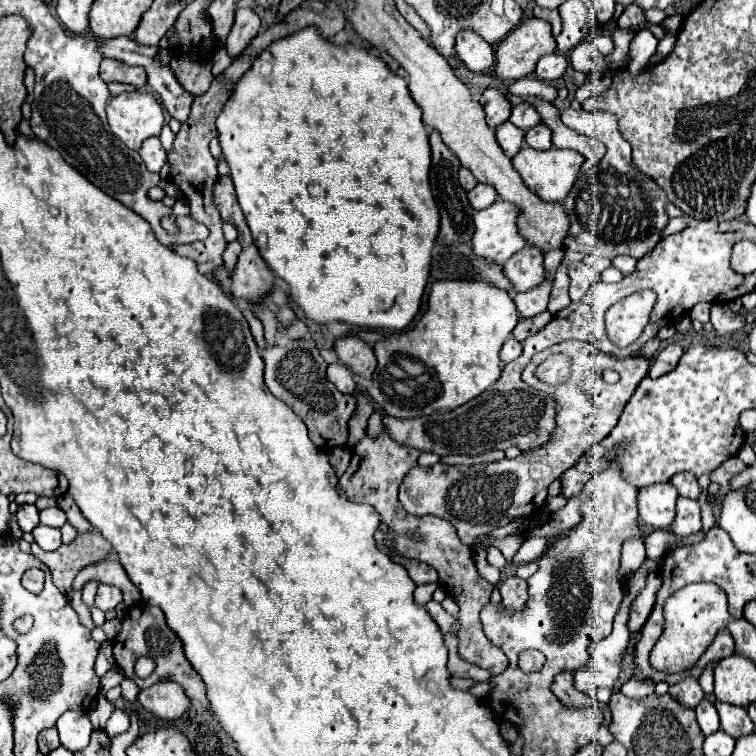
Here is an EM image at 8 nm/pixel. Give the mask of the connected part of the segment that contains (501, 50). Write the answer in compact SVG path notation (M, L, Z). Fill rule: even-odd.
M522 20L496 50L496 76L504 82L514 82L534 72L540 56L556 50L552 28L546 20Z

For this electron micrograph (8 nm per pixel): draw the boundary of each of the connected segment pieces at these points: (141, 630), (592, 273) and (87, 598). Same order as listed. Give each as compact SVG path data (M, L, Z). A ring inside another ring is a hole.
M142 604L138 612L128 610L124 620L122 620L122 630L120 634L114 638L114 662L122 668L124 676L128 676L130 680L134 680L138 684L140 690L152 686L158 680L174 680L178 684L182 684L182 688L186 690L186 696L192 700L198 700L206 710L208 708L208 698L206 698L206 686L200 680L198 672L192 668L192 664L188 662L188 658L184 656L184 646L182 640L176 636L176 632L172 632L168 628L168 624L164 622L164 614L158 606L150 606L150 604ZM140 656L148 656L154 660L156 668L148 678L138 678L134 672L134 664Z
M583 262L570 264L568 274L572 280L569 287L569 296L572 298L572 302L578 302L592 284L601 280L601 274Z
M90 580L90 582L86 582L84 588L82 588L82 600L84 600L90 608L94 606L94 596L97 593L98 584L100 584L98 580Z

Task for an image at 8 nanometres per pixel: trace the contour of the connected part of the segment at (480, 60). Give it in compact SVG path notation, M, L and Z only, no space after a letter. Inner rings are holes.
M470 28L456 36L456 56L472 72L486 72L494 66L494 50L482 36L476 36Z

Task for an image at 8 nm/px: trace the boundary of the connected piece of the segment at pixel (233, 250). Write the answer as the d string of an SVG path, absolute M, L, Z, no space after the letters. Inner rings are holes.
M230 242L230 244L226 246L226 250L224 250L224 256L222 256L222 258L224 258L224 266L228 268L228 272L232 272L238 254L240 254L240 244L238 244L238 242Z

